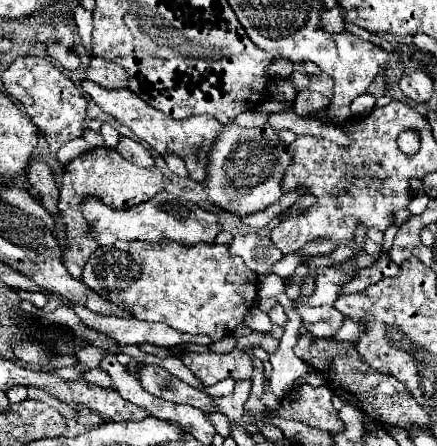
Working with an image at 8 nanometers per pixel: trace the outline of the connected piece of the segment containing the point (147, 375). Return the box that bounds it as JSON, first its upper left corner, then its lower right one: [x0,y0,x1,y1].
[140,366,218,412]

